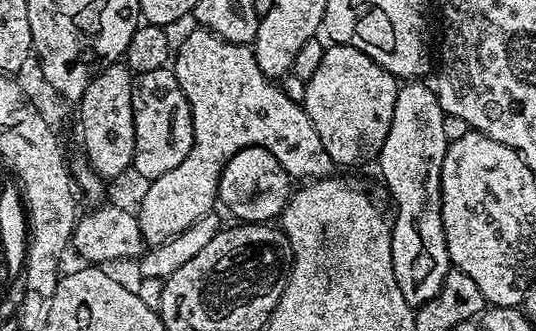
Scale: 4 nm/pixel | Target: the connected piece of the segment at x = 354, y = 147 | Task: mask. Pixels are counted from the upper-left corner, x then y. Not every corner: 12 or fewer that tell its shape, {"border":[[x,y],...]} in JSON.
{"border":[[330,45],[304,107],[338,167],[376,159],[399,82]]}

